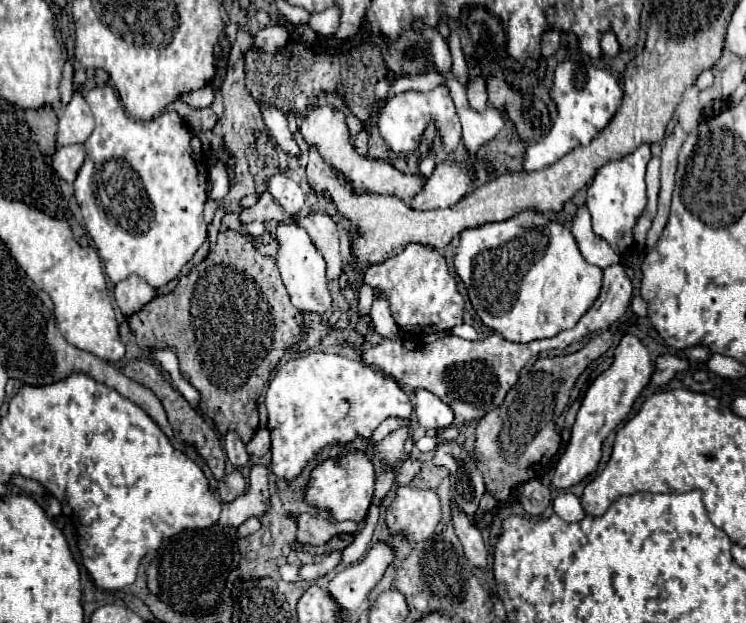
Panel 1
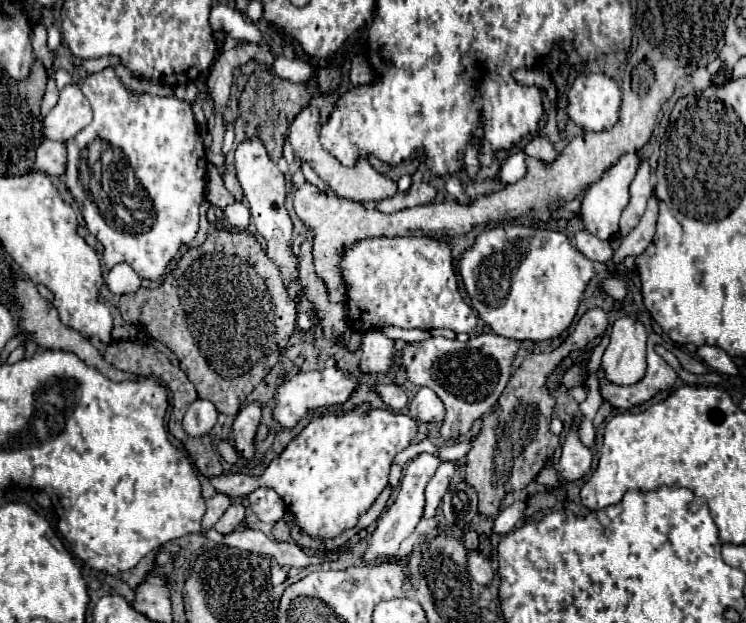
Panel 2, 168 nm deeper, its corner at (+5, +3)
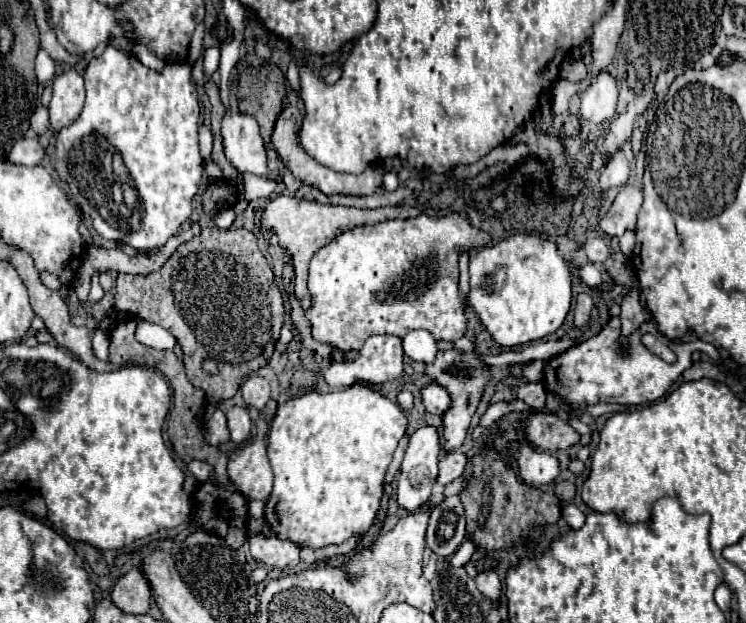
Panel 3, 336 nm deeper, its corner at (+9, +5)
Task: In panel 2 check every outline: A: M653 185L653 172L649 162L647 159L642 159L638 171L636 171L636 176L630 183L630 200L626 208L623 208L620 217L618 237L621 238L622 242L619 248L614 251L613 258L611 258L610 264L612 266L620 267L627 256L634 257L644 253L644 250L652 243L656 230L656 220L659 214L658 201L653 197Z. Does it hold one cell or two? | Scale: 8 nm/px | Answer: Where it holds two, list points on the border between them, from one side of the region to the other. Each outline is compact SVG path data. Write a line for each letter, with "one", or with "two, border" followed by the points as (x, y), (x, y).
A: two, border (652, 197), (646, 203), (637, 224), (621, 239)

